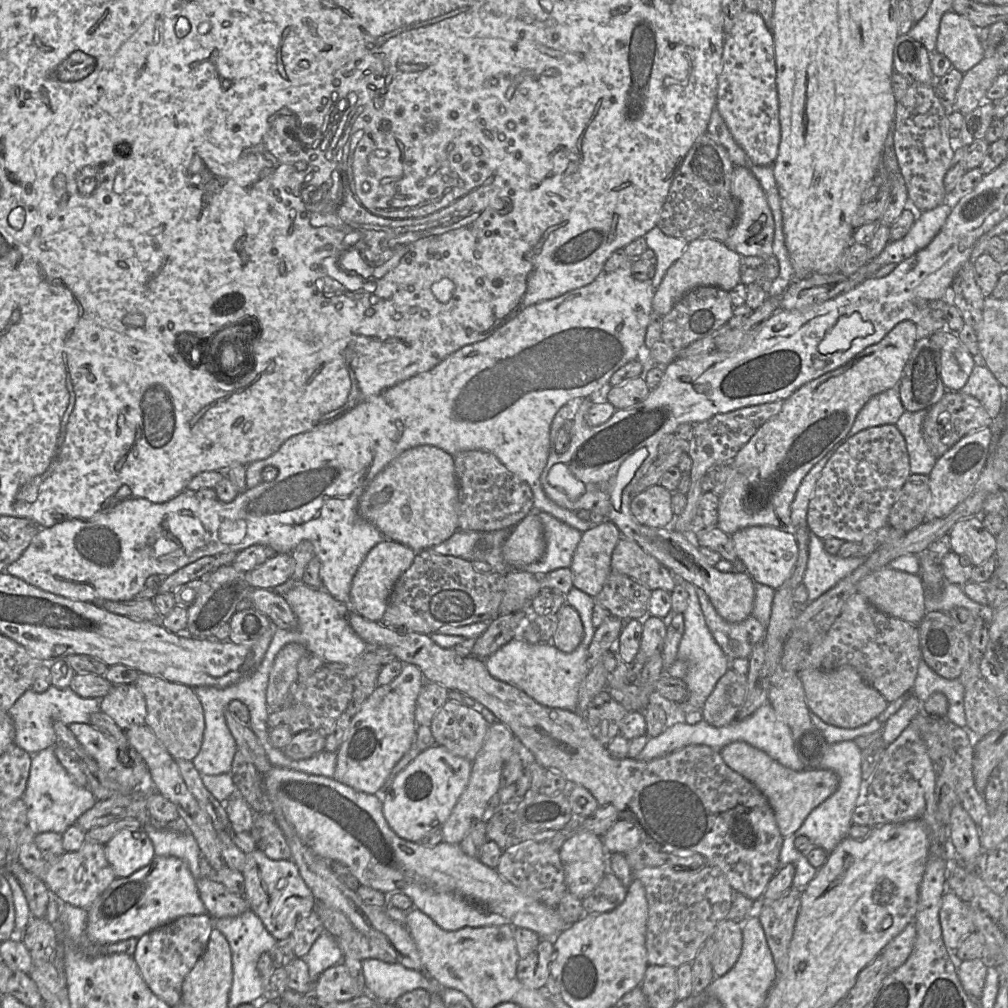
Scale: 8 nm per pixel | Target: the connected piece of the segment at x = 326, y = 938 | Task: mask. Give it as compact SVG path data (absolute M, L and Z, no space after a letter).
M324 930L303 958L308 965L309 975L314 984L326 969L338 963L343 963L344 954L336 938Z

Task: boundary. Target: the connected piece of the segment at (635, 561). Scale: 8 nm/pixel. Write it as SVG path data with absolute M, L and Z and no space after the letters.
M621 537L615 546L611 558L612 573L626 575L650 591L663 589L672 592L678 584L675 575L657 559L646 553L635 541Z

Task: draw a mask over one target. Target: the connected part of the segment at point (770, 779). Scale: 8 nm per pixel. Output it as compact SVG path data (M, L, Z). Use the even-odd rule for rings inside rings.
M736 741L720 751L724 762L735 772L754 784L769 801L782 836L794 834L808 815L830 797L838 788L839 778L827 769L803 769L795 771L781 765L764 751L752 745Z

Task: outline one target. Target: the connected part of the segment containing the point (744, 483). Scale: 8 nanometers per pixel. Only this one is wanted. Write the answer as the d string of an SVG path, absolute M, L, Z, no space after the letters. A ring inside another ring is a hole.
M901 321L880 342L866 347L845 365L804 384L785 399L781 411L765 422L729 463L729 476L719 497L717 527L730 536L750 526L790 529L791 505L804 477L850 431L857 414L873 396L897 387L917 340L916 324Z

